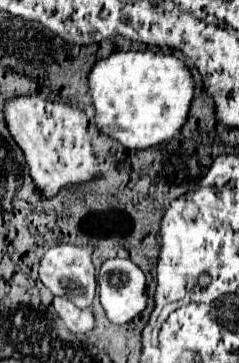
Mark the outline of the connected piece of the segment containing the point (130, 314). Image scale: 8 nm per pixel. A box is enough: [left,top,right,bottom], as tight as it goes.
[98,260,146,324]

